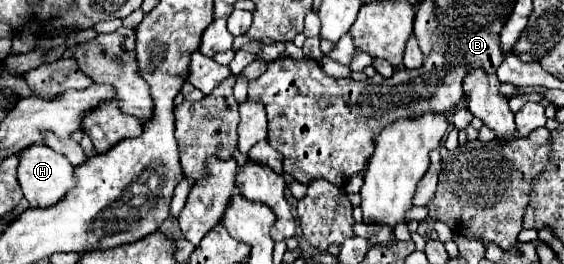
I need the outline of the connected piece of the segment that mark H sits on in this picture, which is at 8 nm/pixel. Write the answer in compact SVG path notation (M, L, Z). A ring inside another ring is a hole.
M31 145L19 153L19 169L17 169L19 185L23 189L25 199L31 207L51 207L65 197L65 193L73 187L73 165L61 153L55 153L47 145Z

